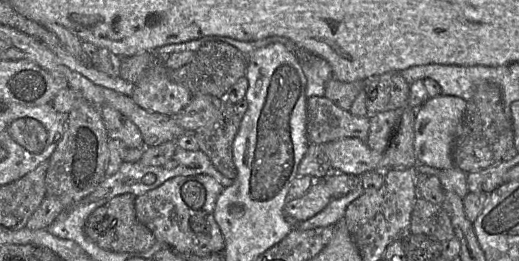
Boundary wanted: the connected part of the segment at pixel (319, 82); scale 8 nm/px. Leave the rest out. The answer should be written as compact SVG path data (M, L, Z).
M295 50L294 55L306 77L306 97L324 96L325 85L332 78L332 70L328 62L307 51Z

